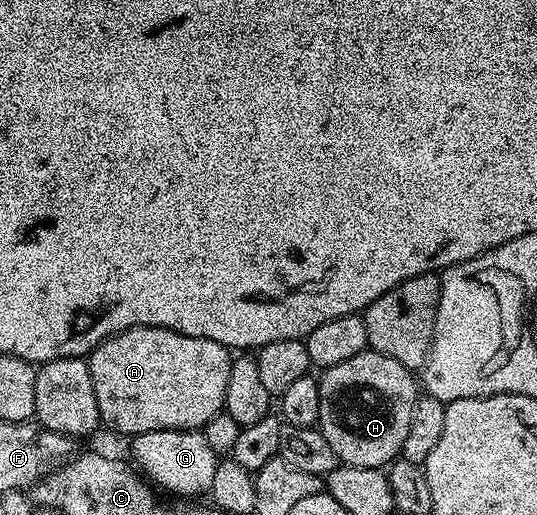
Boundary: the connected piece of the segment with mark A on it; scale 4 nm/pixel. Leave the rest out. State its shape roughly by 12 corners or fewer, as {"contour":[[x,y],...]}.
{"contour":[[129,328],[88,357],[102,424],[201,430],[231,349]]}

